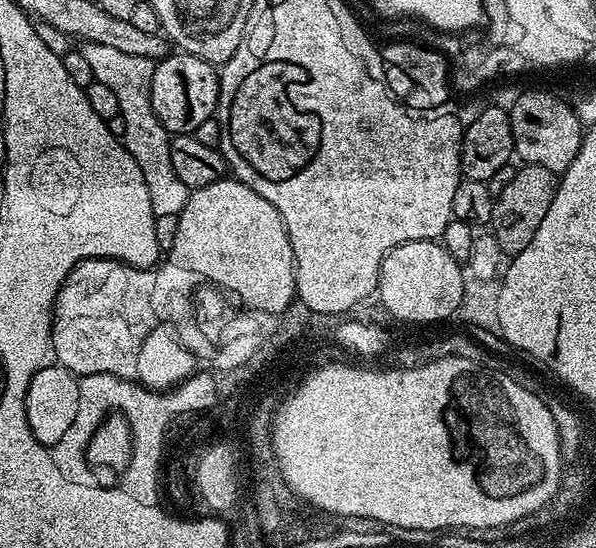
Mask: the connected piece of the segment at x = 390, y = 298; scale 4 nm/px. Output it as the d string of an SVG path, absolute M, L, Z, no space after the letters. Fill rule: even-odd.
M419 240L406 242L388 252L388 257L380 267L380 283L378 297L384 303L384 308L392 316L405 320L408 324L432 324L435 320L444 320L448 315L455 313L460 307L466 276L460 273L461 261L450 258L444 249L443 243L435 240Z

